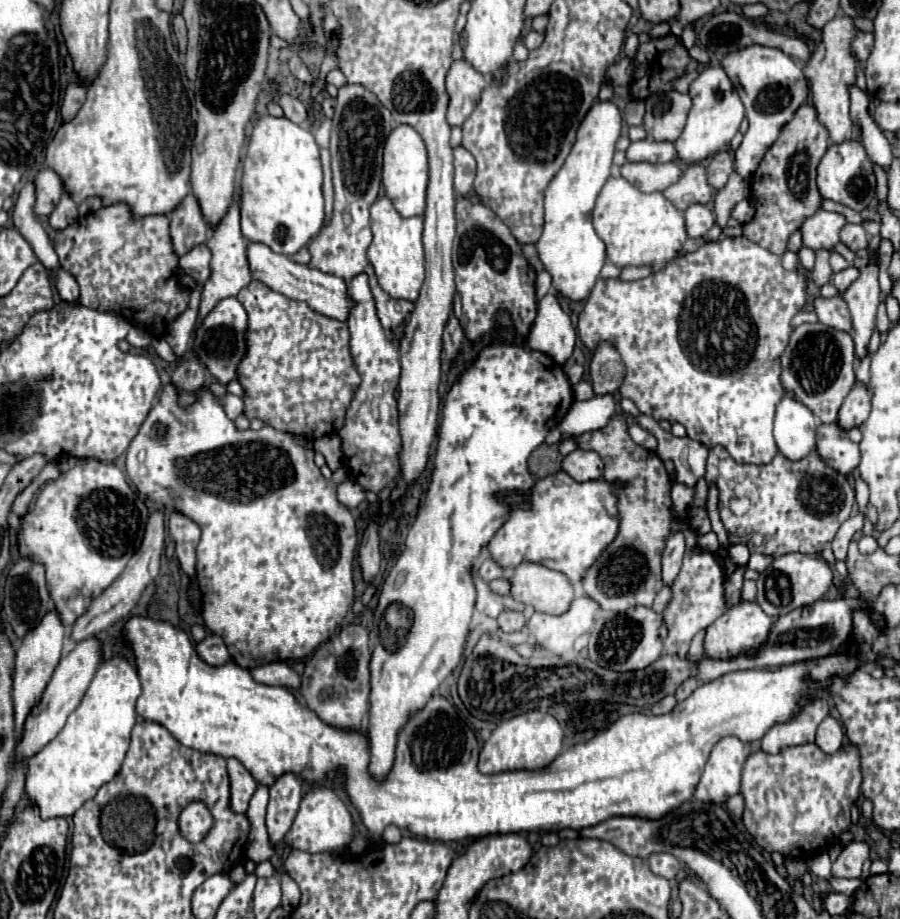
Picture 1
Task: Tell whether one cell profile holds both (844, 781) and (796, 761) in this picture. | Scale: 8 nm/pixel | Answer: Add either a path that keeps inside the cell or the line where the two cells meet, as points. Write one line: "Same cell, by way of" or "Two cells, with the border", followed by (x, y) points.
Same cell, by way of (819, 770)

